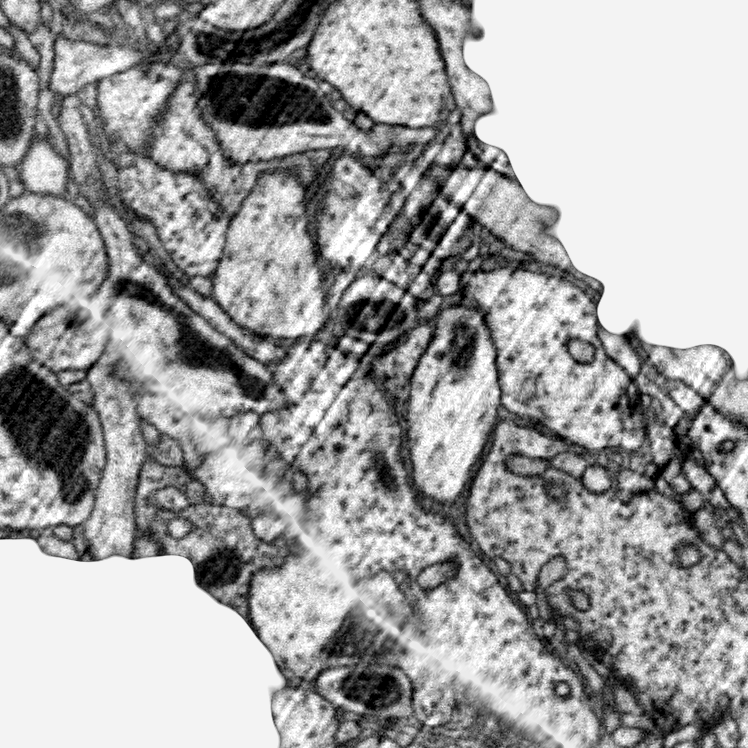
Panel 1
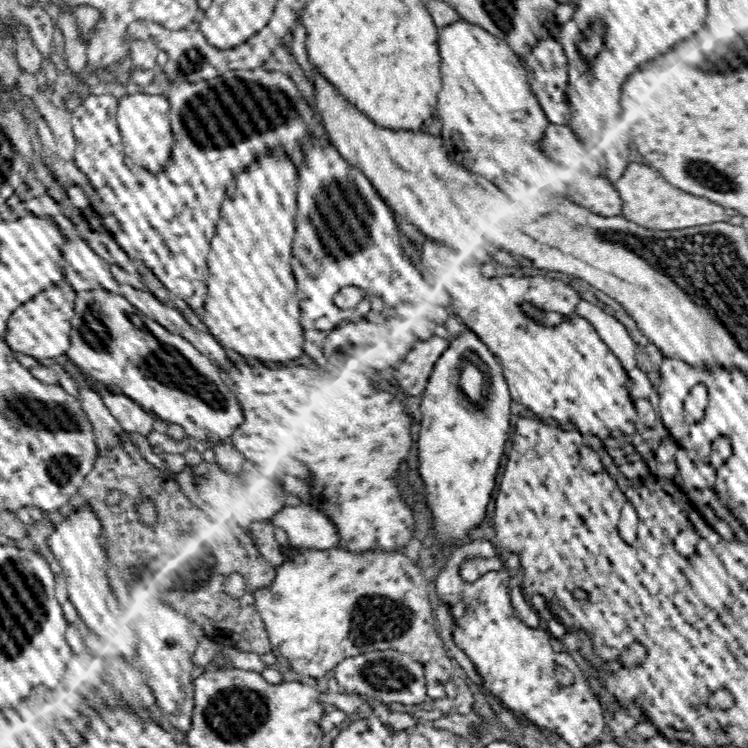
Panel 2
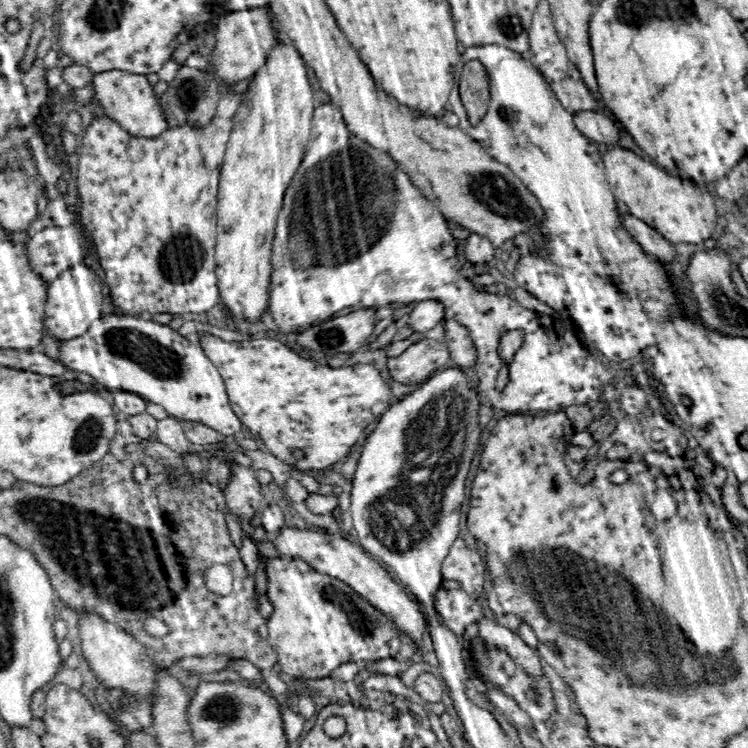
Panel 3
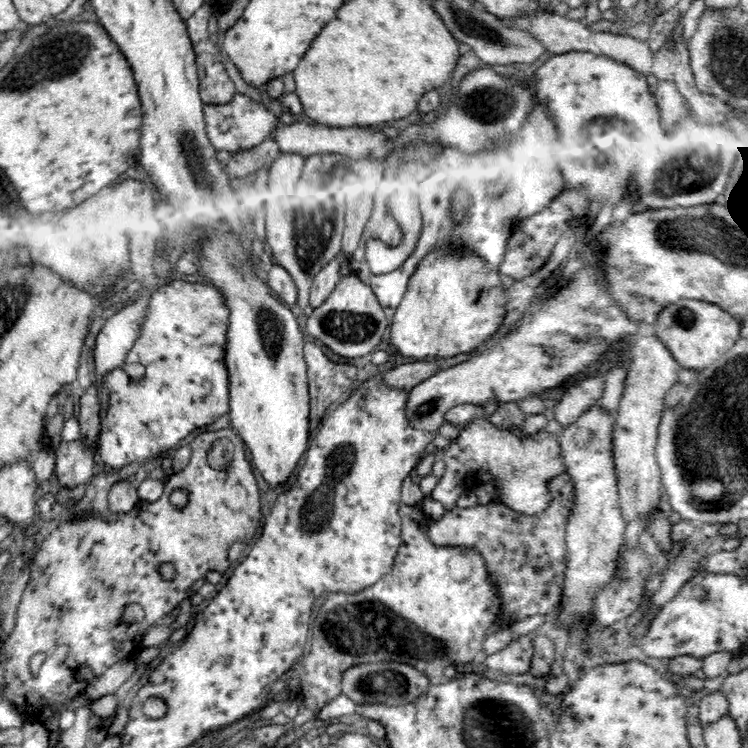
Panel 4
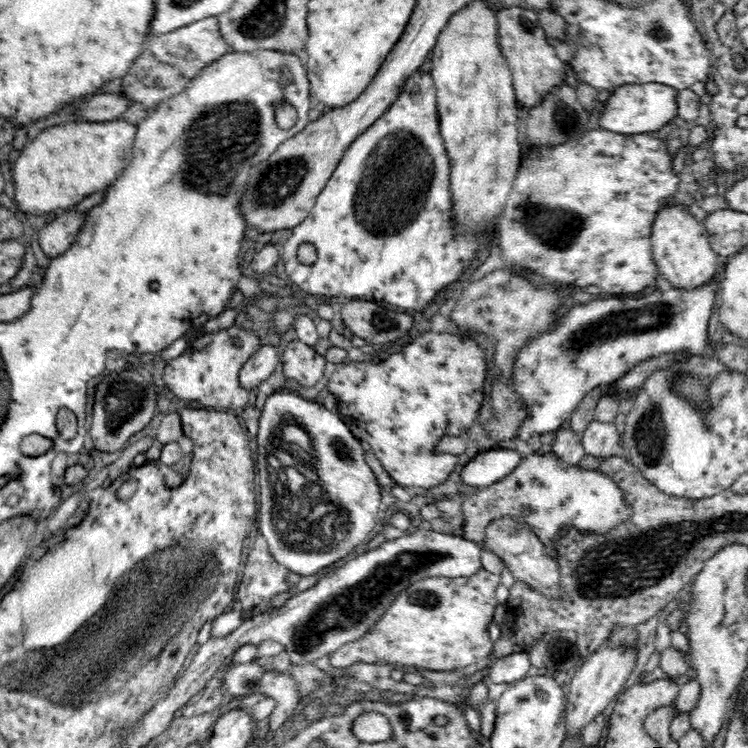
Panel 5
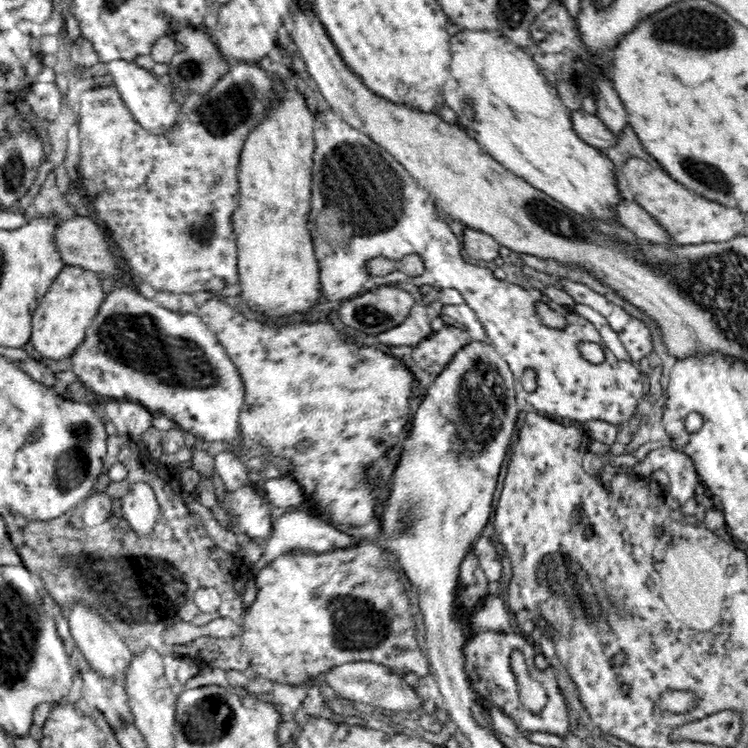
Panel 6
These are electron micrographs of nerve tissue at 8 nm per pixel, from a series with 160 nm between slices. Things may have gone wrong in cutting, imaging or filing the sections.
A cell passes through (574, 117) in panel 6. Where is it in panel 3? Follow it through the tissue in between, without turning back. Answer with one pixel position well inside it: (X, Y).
(595, 126)

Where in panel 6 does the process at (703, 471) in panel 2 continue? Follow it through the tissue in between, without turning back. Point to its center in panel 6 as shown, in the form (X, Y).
(684, 484)

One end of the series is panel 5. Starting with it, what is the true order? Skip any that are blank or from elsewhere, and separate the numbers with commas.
5, 3, 6, 2, 1, 4

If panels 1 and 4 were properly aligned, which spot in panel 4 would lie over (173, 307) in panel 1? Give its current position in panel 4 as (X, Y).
(549, 313)

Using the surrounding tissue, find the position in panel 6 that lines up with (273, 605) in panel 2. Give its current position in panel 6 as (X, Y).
(249, 612)

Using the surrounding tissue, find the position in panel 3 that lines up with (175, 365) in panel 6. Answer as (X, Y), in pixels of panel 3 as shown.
(168, 368)

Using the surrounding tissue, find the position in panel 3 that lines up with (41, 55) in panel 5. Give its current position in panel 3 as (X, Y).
(671, 87)

